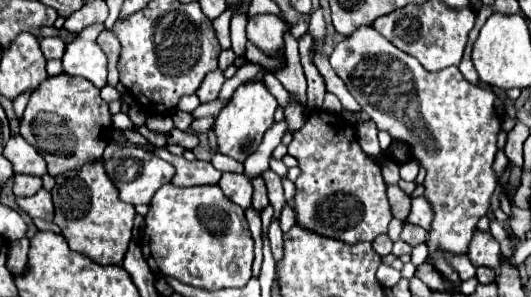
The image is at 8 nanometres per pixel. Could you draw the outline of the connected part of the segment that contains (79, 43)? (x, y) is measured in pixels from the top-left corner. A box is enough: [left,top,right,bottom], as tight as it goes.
[62,24,106,88]

